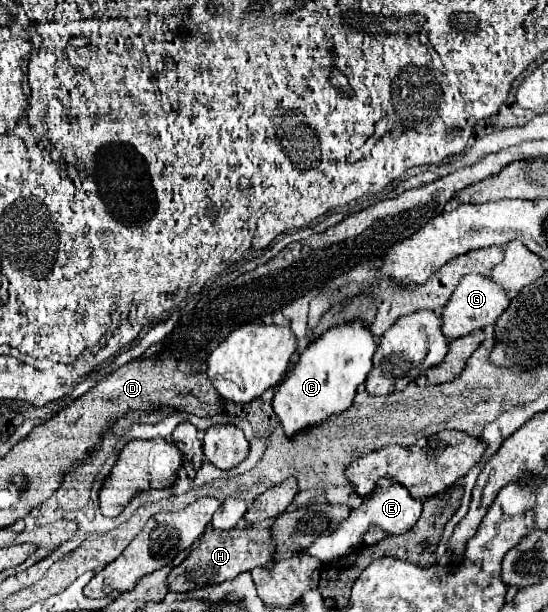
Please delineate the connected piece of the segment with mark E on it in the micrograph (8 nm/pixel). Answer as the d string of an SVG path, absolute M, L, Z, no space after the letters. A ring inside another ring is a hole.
M388 475L378 479L376 483L376 491L372 491L372 495L362 497L362 503L358 507L354 507L350 511L350 515L338 523L338 527L328 535L328 537L318 537L308 551L312 551L314 557L318 557L322 563L332 563L338 557L344 557L356 549L360 549L364 545L364 535L372 529L372 527L380 527L382 531L386 531L388 535L396 535L396 533L406 533L420 517L422 513L422 501L414 501L412 495L408 493L408 489L398 483L396 479L390 479Z

